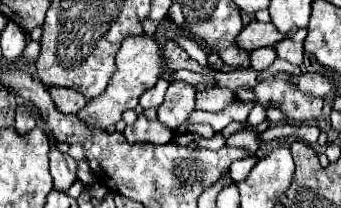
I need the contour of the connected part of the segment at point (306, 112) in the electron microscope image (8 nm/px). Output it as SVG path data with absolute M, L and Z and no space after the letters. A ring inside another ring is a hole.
M277 72L265 78L263 82L257 84L257 90L253 92L257 94L257 100L261 104L277 102L279 110L285 112L289 120L311 120L321 116L323 100L321 98L309 100L309 94L299 92L299 88L289 82L287 72Z

